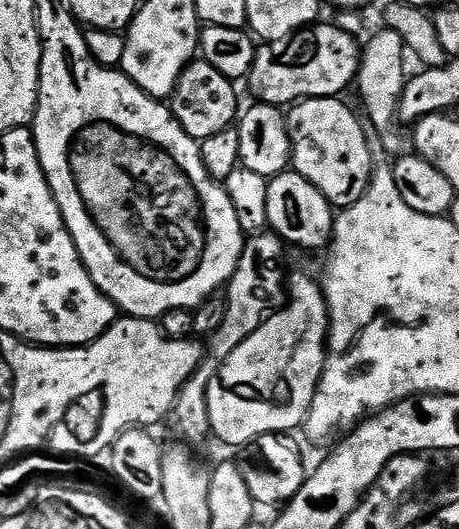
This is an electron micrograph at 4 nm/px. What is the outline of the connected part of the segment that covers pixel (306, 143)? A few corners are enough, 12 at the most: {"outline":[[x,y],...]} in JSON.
{"outline":[[341,97],[285,111],[293,173],[335,208],[364,196],[376,161]]}

